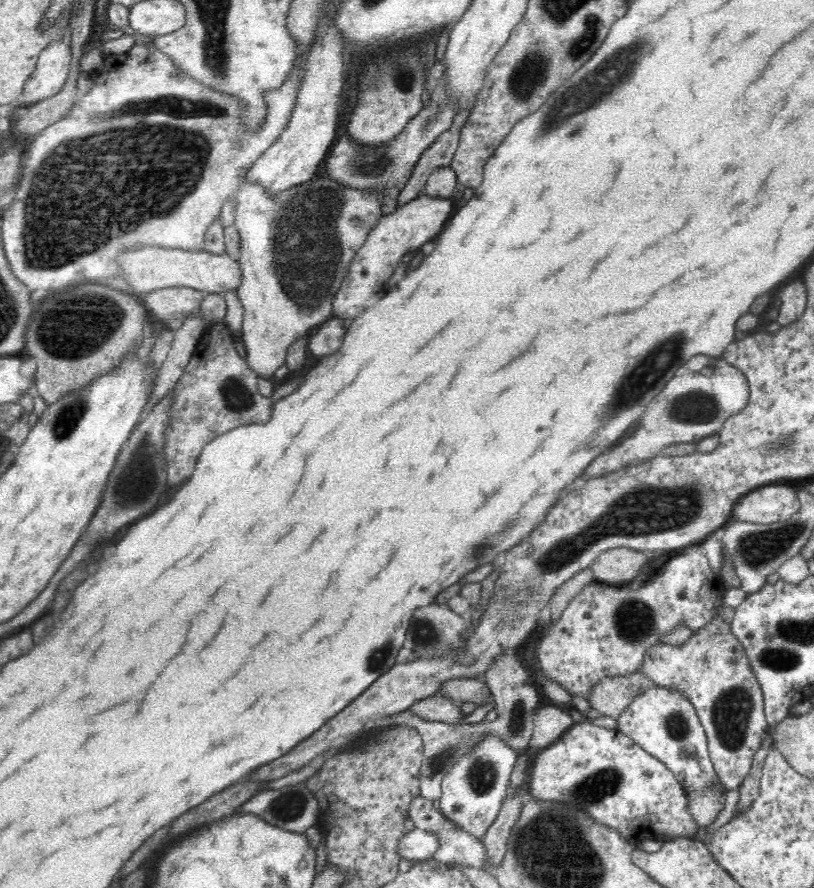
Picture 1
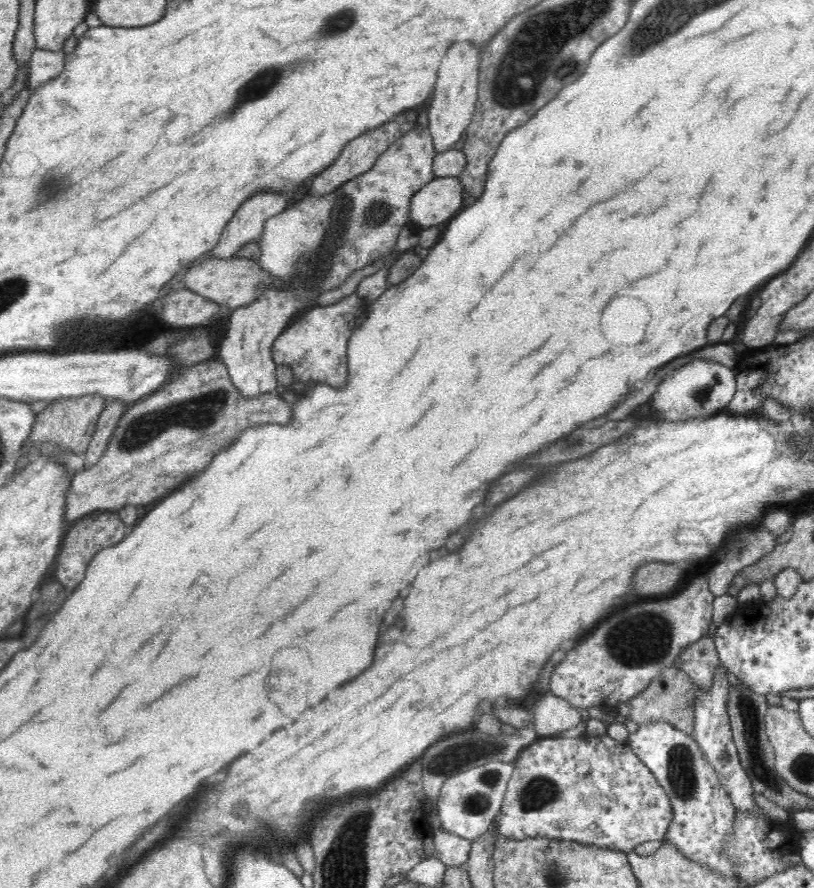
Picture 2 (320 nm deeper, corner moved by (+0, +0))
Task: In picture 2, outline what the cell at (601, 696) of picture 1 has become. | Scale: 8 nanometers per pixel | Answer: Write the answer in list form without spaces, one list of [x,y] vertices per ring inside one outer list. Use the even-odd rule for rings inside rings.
[[[672,666],[666,668],[660,676],[660,680],[654,680],[644,692],[628,700],[629,715],[632,721],[639,726],[650,724],[656,720],[665,720],[674,728],[680,729],[688,736],[693,736],[694,730],[694,687],[691,678],[682,670]]]

